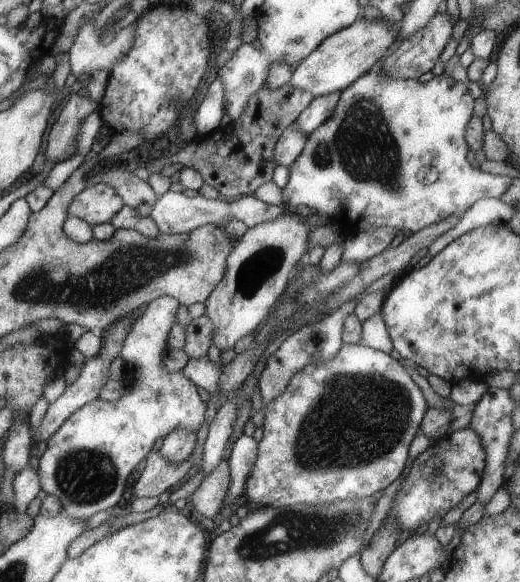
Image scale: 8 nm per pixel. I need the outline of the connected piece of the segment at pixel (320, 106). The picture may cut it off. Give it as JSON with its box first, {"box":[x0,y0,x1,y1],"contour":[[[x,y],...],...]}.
{"box":[295,92,341,135],"contour":[[[333,92],[327,96],[314,98],[313,102],[299,114],[295,120],[295,126],[301,130],[301,134],[311,135],[319,126],[331,119],[340,99],[341,92]]]}

